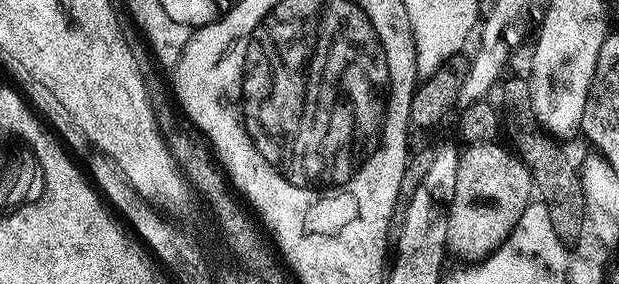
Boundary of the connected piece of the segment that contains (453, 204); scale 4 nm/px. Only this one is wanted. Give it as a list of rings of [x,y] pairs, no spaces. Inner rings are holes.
[[[470,144],[458,158],[455,190],[447,204],[446,220],[448,251],[452,255],[454,252],[461,262],[480,262],[497,251],[511,235],[511,225],[518,222],[534,195],[529,167],[516,152],[502,144]]]

